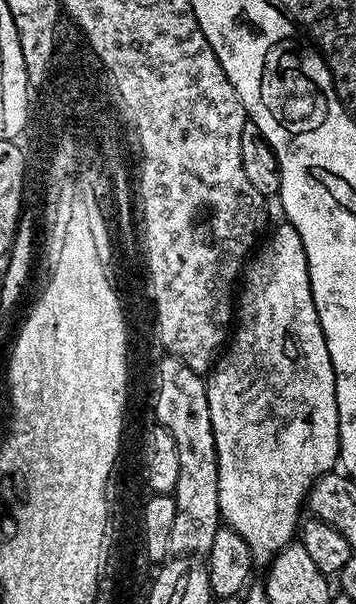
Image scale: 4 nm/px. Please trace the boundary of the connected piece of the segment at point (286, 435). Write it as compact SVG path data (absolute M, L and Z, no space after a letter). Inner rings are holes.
M284 221L274 230L262 240L242 272L237 322L229 346L207 379L219 466L219 514L249 545L252 560L263 565L270 564L296 538L301 527L299 514L305 511L311 486L319 476L334 472L340 462L335 374L313 301L305 245L291 223Z

